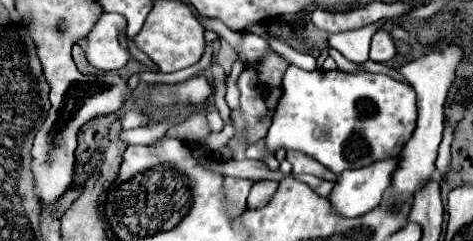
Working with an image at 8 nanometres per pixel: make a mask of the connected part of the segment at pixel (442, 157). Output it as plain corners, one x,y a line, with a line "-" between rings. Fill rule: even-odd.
445,123
445,131
443,131
443,141
441,141
441,147
439,147
439,155
437,155
437,161
435,161
435,167
437,167
437,177
445,175
449,171
449,163
451,163
451,141
453,141
453,133
451,133
451,125

